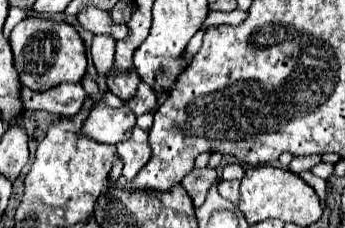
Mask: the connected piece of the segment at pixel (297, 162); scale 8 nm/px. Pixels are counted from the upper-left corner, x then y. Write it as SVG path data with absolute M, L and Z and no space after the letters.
M320 155L294 157L289 165L289 170L299 174L302 171L311 170L319 162L321 162Z

